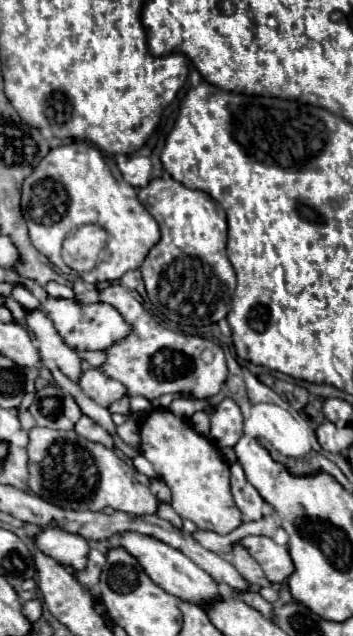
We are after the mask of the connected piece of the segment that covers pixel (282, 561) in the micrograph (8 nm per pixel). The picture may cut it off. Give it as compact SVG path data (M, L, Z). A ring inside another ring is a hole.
M247 536L247 538L239 540L237 544L247 548L247 552L259 562L259 566L263 568L269 582L281 584L293 574L293 560L291 560L287 548L277 546L271 538Z

